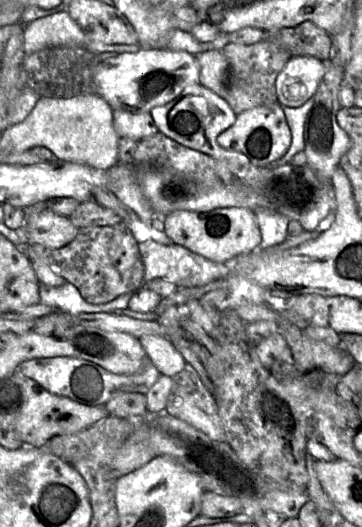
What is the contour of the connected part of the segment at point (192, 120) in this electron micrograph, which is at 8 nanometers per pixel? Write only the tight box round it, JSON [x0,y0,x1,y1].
[150,83,251,164]

